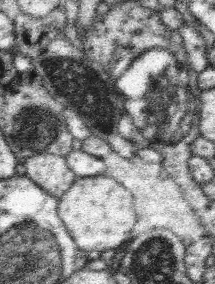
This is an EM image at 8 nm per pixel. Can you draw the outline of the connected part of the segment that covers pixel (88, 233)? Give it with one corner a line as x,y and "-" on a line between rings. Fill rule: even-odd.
108,175
76,177
70,188
59,198
57,211
83,251
103,252
110,248
120,249
130,240
130,230
138,219
134,210
132,193

